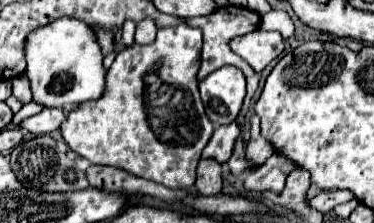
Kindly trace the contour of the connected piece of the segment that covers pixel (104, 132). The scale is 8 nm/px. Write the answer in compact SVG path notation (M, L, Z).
M187 23L159 29L151 45L125 47L107 73L103 97L69 111L61 125L65 143L91 165L117 167L169 189L191 189L201 151L215 131L197 89L199 65L201 29Z

